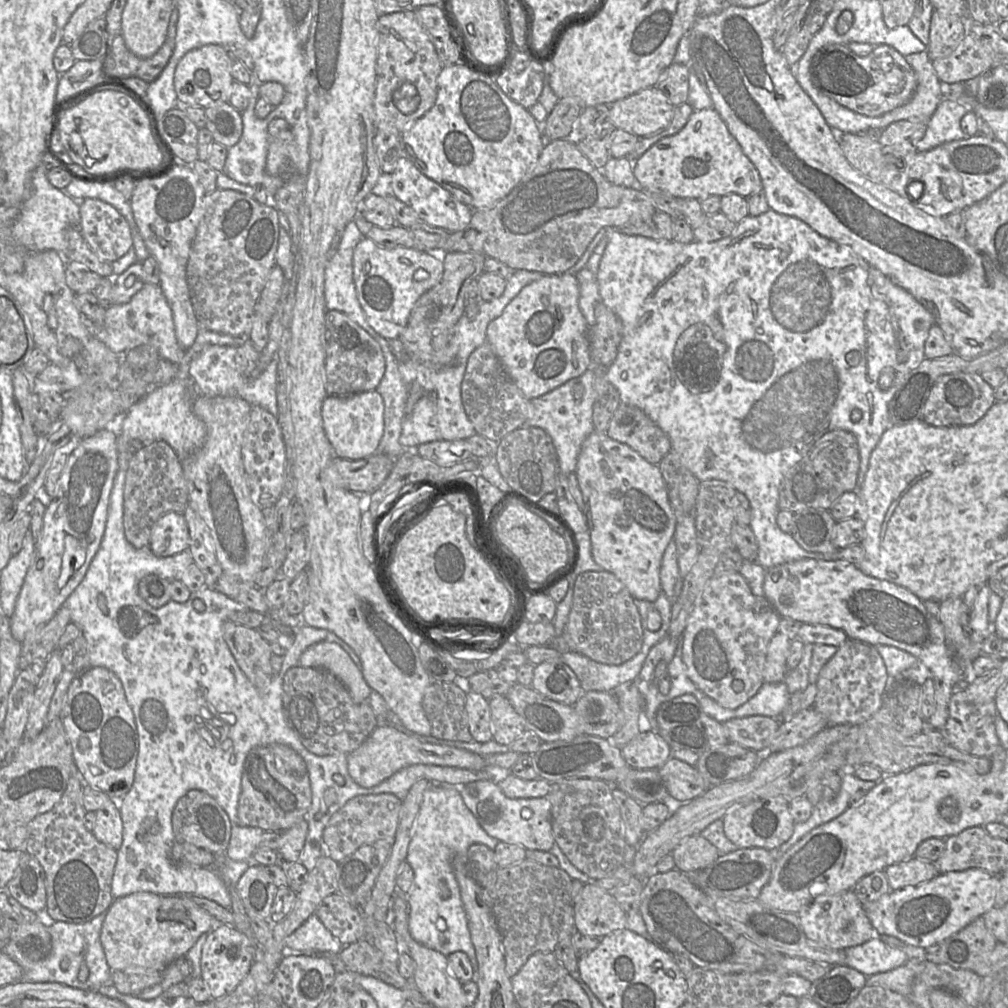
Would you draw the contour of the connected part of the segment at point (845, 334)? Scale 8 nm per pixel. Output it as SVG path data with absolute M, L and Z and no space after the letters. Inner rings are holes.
M771 209L760 216L747 215L736 224L730 236L712 242L680 243L643 235L628 235L619 229L607 229L609 229L608 243L600 261L597 281L600 301L620 318L623 326L617 357L605 368L605 377L619 392L621 404L638 407L656 423L669 437L671 451L678 455L681 464L700 482L726 481L737 492L747 497L752 510L749 527L758 543L758 555L754 562L769 569L805 558L824 560L823 554L804 550L792 534L783 532L777 524L777 514L780 510L779 494L784 478L825 434L834 430L846 430L855 436L858 444L860 463L853 490L858 492L868 470L871 453L890 426L891 399L901 387L905 374L917 368L925 359L924 344L929 329L935 324L933 315L909 292L892 283L849 247L821 236L800 219ZM887 367L893 368L896 376L888 389L880 389L878 379L882 370ZM854 409L858 409L862 414L858 421L851 419Z

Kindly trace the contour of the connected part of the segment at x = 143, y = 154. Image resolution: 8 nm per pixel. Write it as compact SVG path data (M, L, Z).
M97 92L67 110L60 117L58 133L72 163L89 177L144 175L156 172L163 163L147 116L129 96L122 93Z

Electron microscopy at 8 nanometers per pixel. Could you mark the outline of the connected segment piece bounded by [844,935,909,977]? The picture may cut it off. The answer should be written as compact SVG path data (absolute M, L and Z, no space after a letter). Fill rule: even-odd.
M875 935L863 944L846 948L844 964L869 977L900 967L908 959L904 951L888 945Z

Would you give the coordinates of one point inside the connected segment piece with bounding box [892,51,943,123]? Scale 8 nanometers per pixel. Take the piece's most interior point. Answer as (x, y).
(920, 107)

